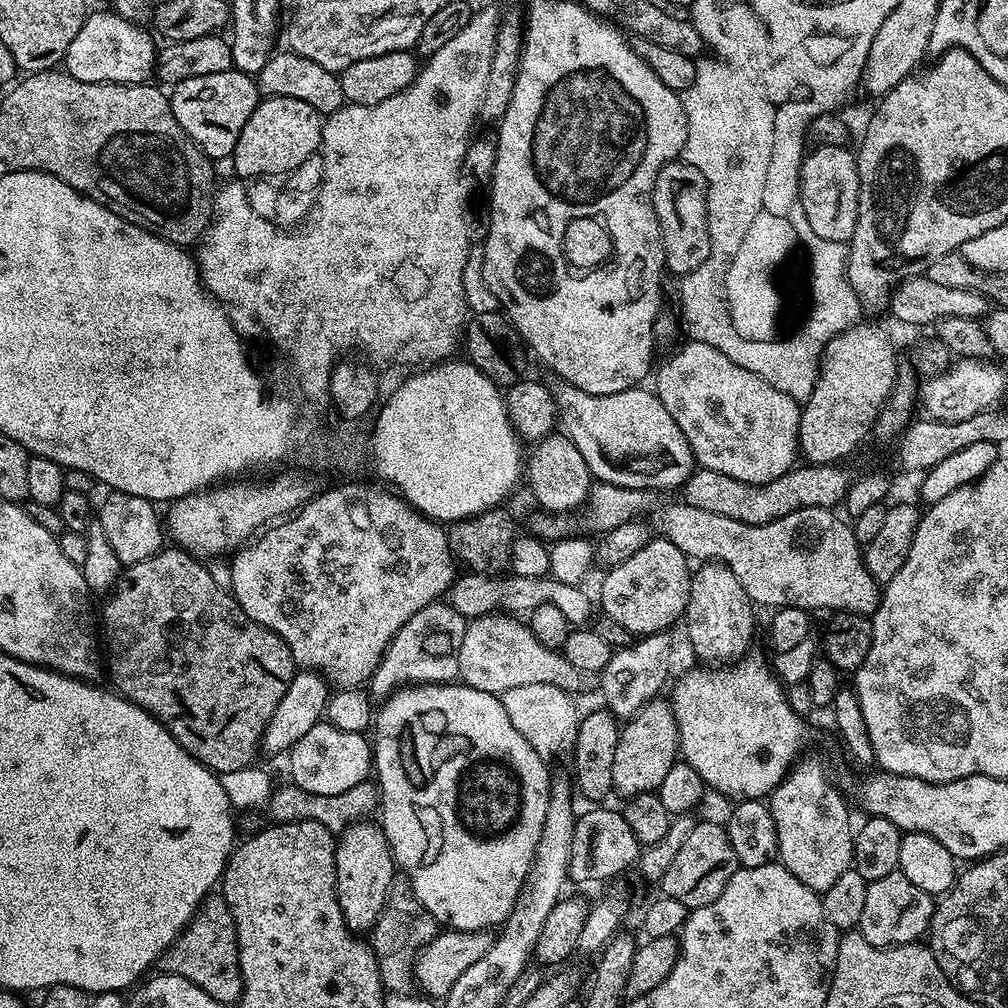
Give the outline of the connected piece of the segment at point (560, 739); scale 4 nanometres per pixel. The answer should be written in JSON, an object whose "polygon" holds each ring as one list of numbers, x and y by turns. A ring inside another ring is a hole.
{"polygon":[[554,685,519,686,506,690,502,699,506,706,506,714,510,714,510,722,514,722,514,730,534,746,538,755,551,758,559,752,567,753,576,740,578,727,578,711,569,693]]}

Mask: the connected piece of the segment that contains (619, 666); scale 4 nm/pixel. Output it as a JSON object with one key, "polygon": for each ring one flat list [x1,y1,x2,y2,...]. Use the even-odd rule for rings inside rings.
{"polygon":[[671,631,656,632,652,636,639,637,626,648,615,649,604,671,600,673,599,695,604,696,603,707,617,718,631,718,651,700,657,699,669,683,668,671,672,668]]}

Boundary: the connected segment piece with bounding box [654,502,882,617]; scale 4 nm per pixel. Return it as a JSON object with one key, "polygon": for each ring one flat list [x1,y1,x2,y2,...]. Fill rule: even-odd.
{"polygon":[[683,502,668,504,662,508,655,513,657,514,655,531,663,539,674,542,674,546,678,546,678,550,682,550,684,555,693,561,715,562,734,570,734,578,742,582,742,590,746,590,753,605,765,604,768,610,832,608,828,610,853,612,859,616,871,617,880,604,881,585,877,584,866,570,862,546,856,541,852,524,844,518,839,520,833,509,794,510,794,514,786,514,786,518,778,518,774,522,747,524,734,522,734,518,722,518,722,514,710,514,710,510,698,510]]}

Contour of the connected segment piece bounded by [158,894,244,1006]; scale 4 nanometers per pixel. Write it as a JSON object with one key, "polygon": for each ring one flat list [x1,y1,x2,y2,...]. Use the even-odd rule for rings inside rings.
{"polygon":[[210,894,201,902,192,923,165,950,158,964,159,967,164,967,161,969,165,973,194,982,194,986,206,990,210,998,222,1002,225,1006,235,1005,239,1001,244,992,244,983,240,973,236,923,223,895]]}

